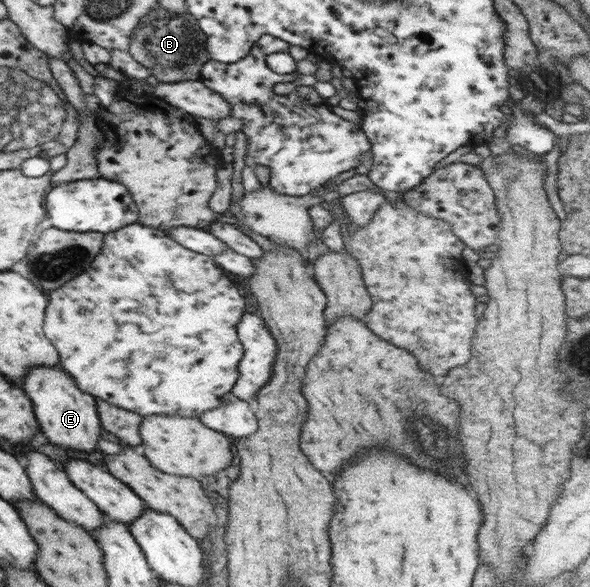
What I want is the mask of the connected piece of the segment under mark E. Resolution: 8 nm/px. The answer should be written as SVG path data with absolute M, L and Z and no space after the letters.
M31 366L23 379L23 391L27 393L34 407L34 414L40 430L51 443L64 448L91 453L98 447L98 441L105 431L100 424L96 398L78 389L73 377L53 367Z

